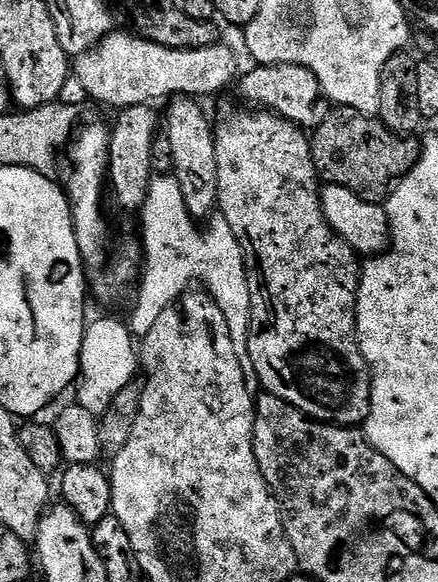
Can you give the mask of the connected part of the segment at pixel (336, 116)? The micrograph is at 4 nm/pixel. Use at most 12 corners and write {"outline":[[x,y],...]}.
{"outline":[[332,109],[316,171],[371,204],[422,152],[378,117]]}

